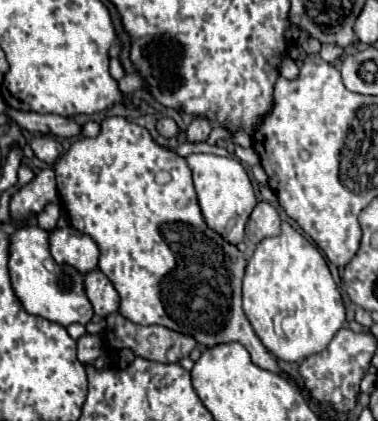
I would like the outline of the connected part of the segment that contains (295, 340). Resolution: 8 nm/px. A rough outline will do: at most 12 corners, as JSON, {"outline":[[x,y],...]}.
{"outline":[[292,225],[258,243],[244,313],[300,363],[346,321],[320,251]]}

